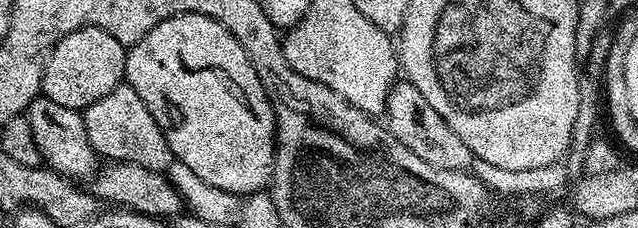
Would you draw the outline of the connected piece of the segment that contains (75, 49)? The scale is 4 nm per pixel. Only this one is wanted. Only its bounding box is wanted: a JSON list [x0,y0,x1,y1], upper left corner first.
[41,27,127,111]

